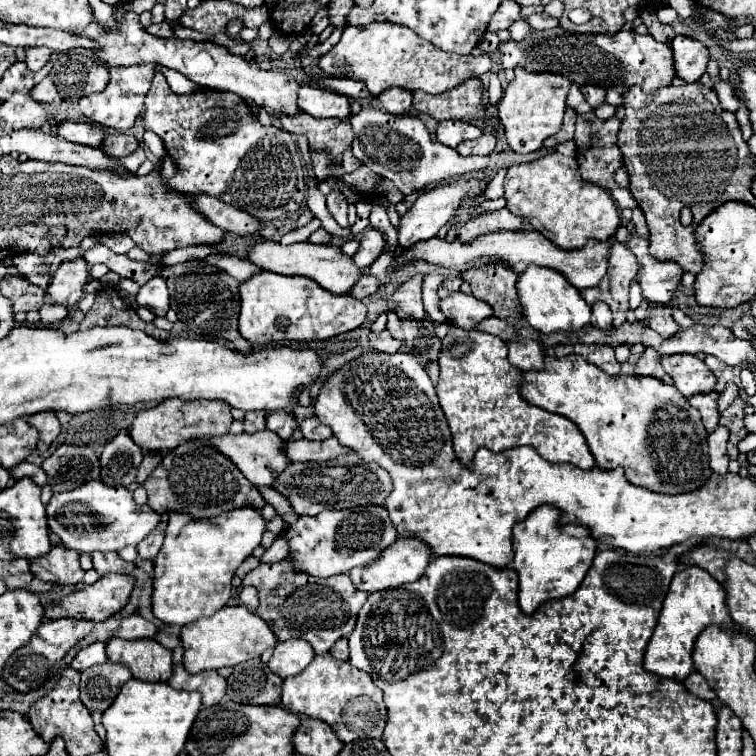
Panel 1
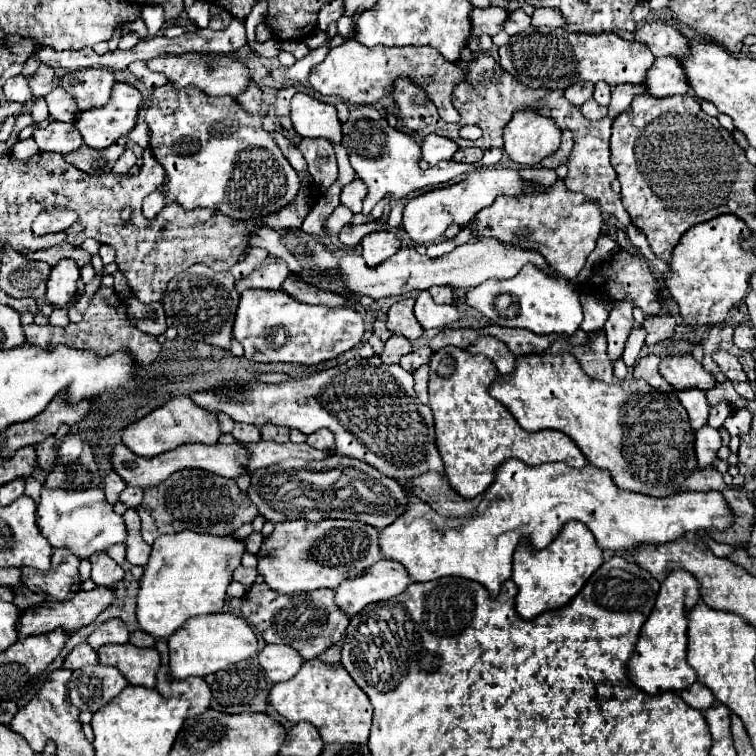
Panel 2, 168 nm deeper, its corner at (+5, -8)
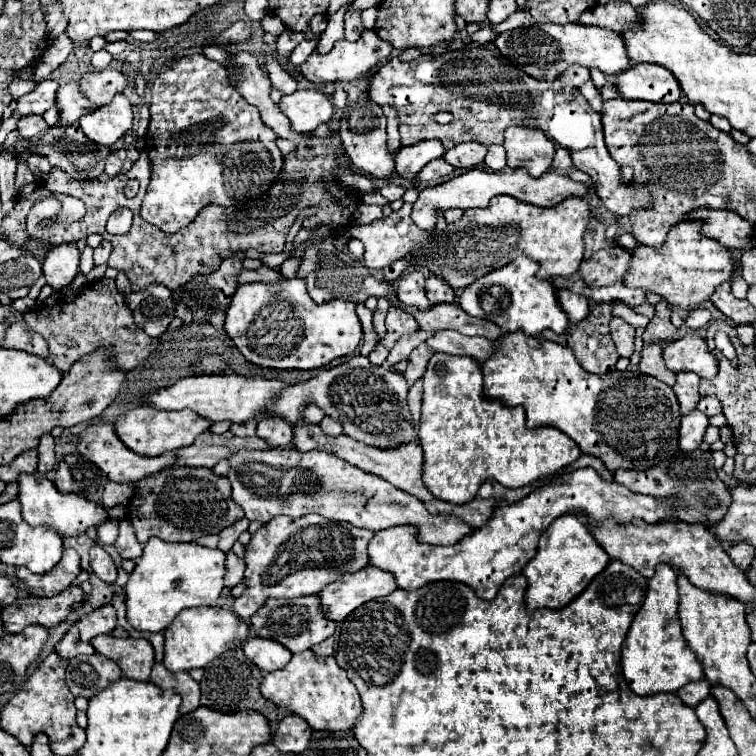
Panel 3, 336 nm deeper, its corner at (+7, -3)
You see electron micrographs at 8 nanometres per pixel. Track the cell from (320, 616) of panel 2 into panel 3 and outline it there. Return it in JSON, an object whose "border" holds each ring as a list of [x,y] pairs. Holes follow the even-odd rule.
{"border":[[[305,595],[295,599],[267,599],[265,605],[251,615],[251,627],[257,637],[267,637],[285,645],[291,653],[301,653],[325,641],[335,633],[339,623],[325,617],[319,595]]]}

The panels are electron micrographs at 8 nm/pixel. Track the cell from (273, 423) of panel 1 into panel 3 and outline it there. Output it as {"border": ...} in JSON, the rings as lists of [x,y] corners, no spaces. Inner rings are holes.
{"border":[[[261,419],[257,425],[257,435],[265,441],[271,441],[271,445],[287,447],[293,441],[293,427],[287,421]]]}

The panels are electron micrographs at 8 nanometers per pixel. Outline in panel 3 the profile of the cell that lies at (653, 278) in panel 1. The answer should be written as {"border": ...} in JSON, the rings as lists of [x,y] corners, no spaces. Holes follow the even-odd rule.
{"border":[[[591,221],[587,225],[587,233],[585,233],[585,257],[577,269],[575,275],[571,277],[555,277],[555,285],[557,289],[569,289],[573,293],[585,295],[591,301],[597,303],[611,303],[611,301],[625,301],[633,307],[643,305],[647,301],[645,291],[643,289],[635,289],[635,287],[627,287],[625,285],[625,273],[631,265],[631,253],[627,249],[623,249],[621,245],[617,245],[615,241],[607,241],[605,239],[605,225],[599,221]]]}

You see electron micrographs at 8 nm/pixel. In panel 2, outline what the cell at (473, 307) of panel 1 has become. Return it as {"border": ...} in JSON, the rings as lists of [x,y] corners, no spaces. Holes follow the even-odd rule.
{"border":[[[419,292],[419,296],[415,298],[415,316],[425,330],[443,328],[459,320],[459,310],[453,304],[451,306],[435,304],[429,292]]]}

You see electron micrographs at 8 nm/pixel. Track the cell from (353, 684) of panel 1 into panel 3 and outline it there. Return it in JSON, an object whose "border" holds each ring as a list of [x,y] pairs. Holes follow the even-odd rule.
{"border":[[[313,651],[297,653],[289,665],[269,673],[261,683],[261,695],[273,701],[277,707],[303,717],[311,729],[317,731],[351,733],[363,715],[359,693],[349,681],[347,673],[343,673],[343,669],[337,665],[335,657],[317,657]]]}

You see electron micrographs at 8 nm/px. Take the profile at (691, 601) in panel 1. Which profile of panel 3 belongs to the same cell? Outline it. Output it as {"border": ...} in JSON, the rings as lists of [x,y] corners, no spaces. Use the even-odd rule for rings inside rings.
{"border":[[[659,563],[655,577],[649,579],[647,597],[635,615],[627,639],[621,647],[621,671],[631,691],[637,695],[655,695],[663,691],[675,693],[687,683],[703,679],[703,667],[697,661],[695,653],[685,645],[685,639],[681,635],[677,601],[677,571],[667,563]]]}

